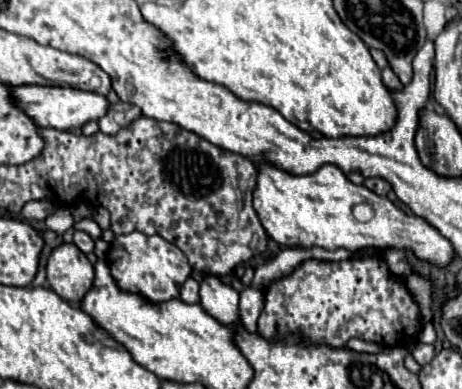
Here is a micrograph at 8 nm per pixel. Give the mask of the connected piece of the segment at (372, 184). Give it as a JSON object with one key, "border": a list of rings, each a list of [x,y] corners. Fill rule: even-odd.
{"border":[[[370,177],[370,179],[364,179],[364,187],[368,187],[370,191],[374,191],[374,193],[378,193],[378,195],[386,195],[392,187],[390,187],[390,183],[388,181],[384,181],[384,179],[380,179],[380,177]]]}

